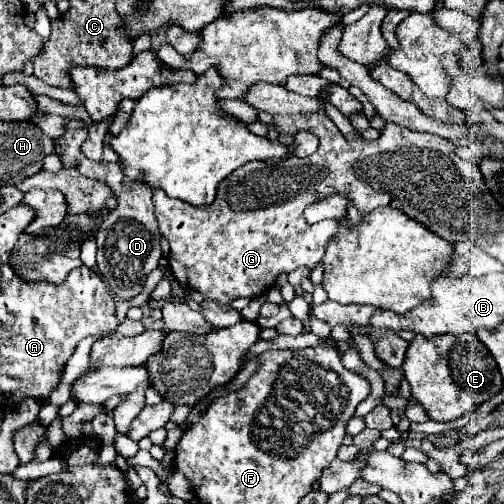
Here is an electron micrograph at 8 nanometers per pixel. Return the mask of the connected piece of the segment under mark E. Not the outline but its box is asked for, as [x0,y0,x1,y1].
[403,334,503,422]

